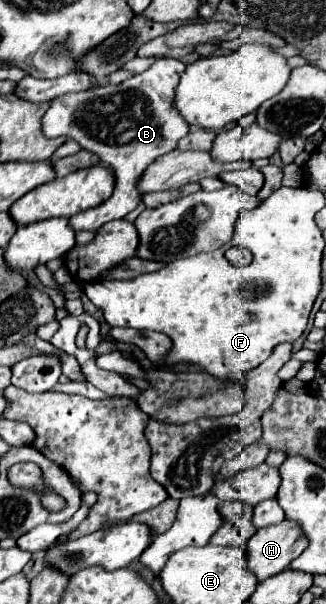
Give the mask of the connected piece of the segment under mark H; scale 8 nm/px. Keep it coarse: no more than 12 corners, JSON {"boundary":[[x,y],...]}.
{"boundary":[[295,523],[259,529],[247,543],[247,569],[265,581],[307,547]]}

